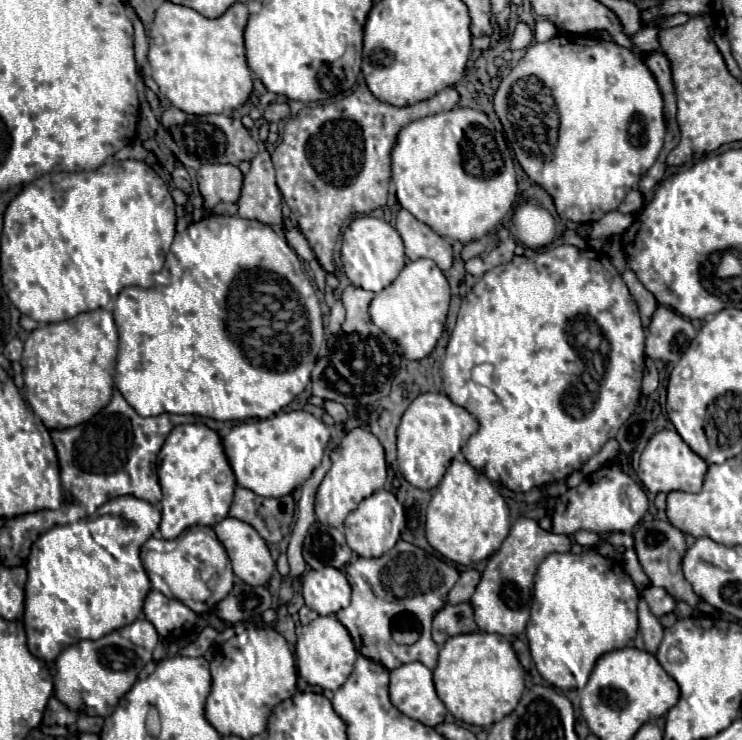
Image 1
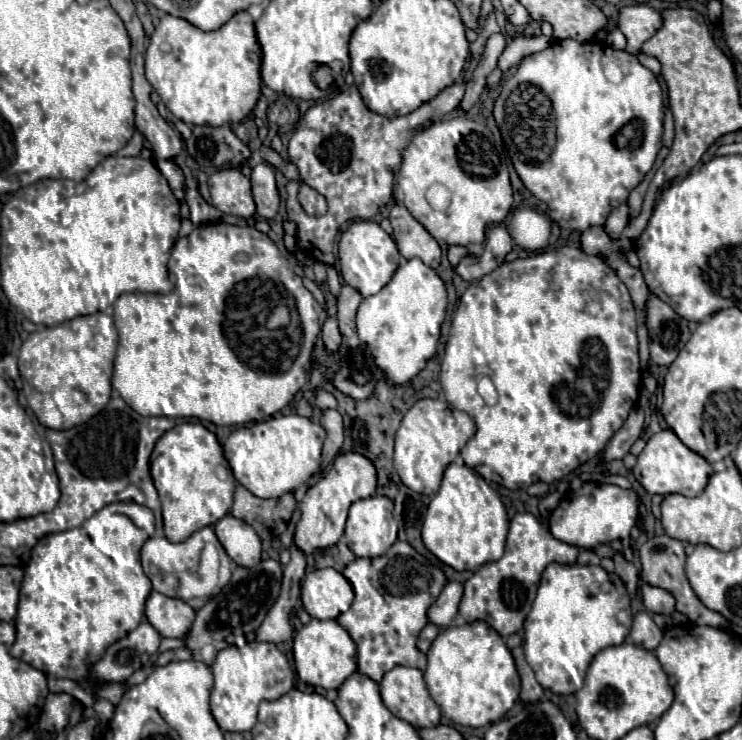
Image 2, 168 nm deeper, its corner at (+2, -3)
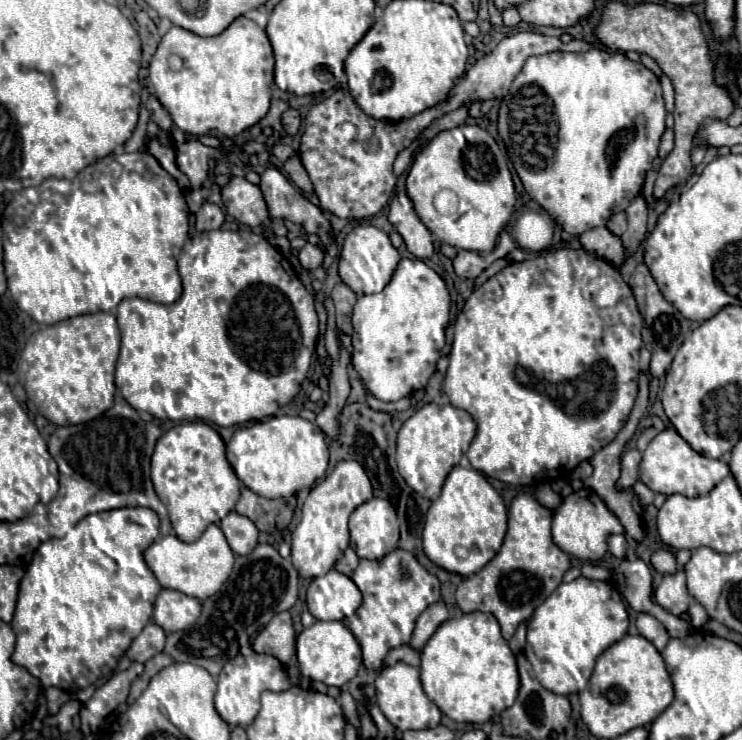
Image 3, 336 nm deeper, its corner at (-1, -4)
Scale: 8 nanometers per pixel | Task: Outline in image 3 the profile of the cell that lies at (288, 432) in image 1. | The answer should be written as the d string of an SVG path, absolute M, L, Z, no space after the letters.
M273 416L267 422L255 422L235 430L227 444L227 460L237 478L263 498L281 498L311 488L325 476L329 450L321 428L299 416Z

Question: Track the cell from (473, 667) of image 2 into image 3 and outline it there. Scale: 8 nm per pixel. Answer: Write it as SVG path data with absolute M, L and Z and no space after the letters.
M473 612L443 622L423 646L421 684L427 698L455 722L483 724L513 706L519 692L517 662L493 614Z

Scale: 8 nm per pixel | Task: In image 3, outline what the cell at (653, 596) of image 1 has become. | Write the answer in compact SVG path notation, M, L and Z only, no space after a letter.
M679 570L673 576L663 576L661 584L655 590L655 602L663 610L667 610L667 612L671 612L675 616L679 616L679 614L683 614L687 610L689 594L687 594L683 570Z

